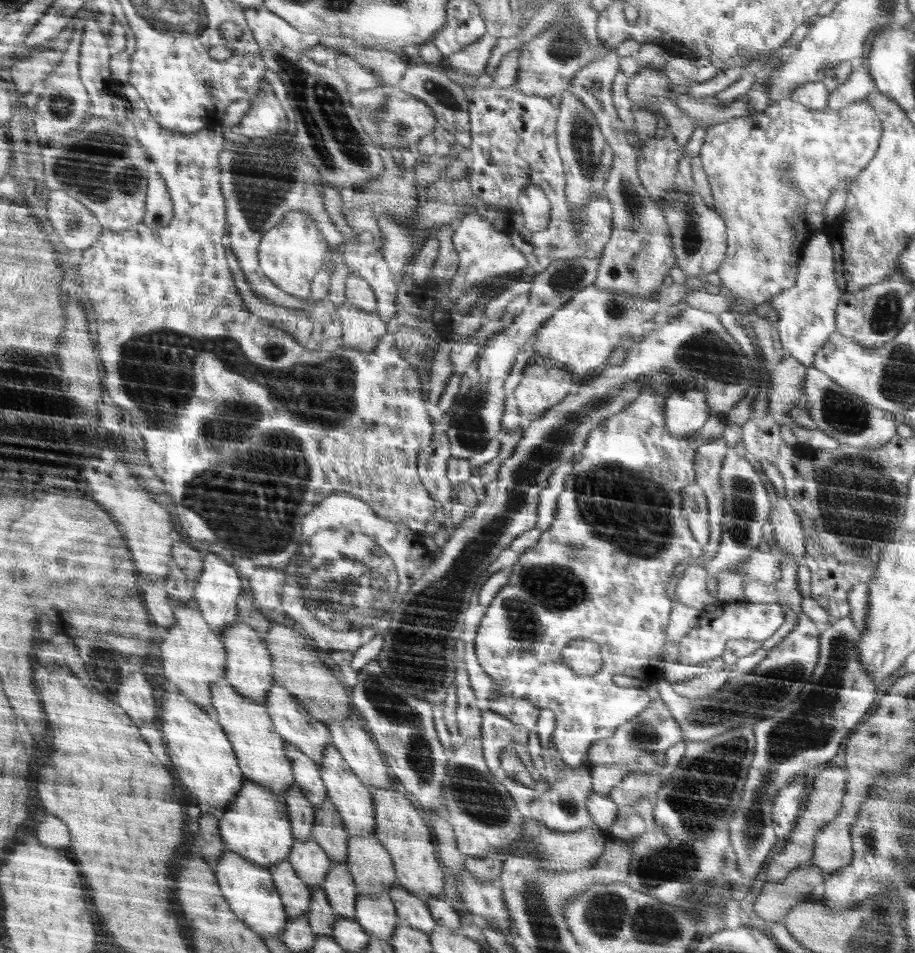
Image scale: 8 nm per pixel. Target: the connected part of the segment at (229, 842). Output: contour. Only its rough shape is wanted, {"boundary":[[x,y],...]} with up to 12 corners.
{"boundary":[[244,779],[220,817],[228,851],[266,868],[295,836],[284,795]]}

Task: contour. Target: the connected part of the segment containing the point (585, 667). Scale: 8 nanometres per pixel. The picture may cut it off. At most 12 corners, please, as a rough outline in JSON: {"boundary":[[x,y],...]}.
{"boundary":[[574,640],[561,653],[578,675],[602,668],[601,648],[592,640]]}

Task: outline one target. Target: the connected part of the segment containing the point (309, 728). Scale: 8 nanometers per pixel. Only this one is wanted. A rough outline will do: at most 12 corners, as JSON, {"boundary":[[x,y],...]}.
{"boundary":[[272,685],[265,706],[286,743],[317,764],[330,731],[299,699]]}

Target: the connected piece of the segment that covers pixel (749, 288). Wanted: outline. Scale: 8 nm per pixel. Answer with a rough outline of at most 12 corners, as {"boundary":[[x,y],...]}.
{"boundary":[[791,97],[707,128],[738,301],[795,285],[883,123]]}

